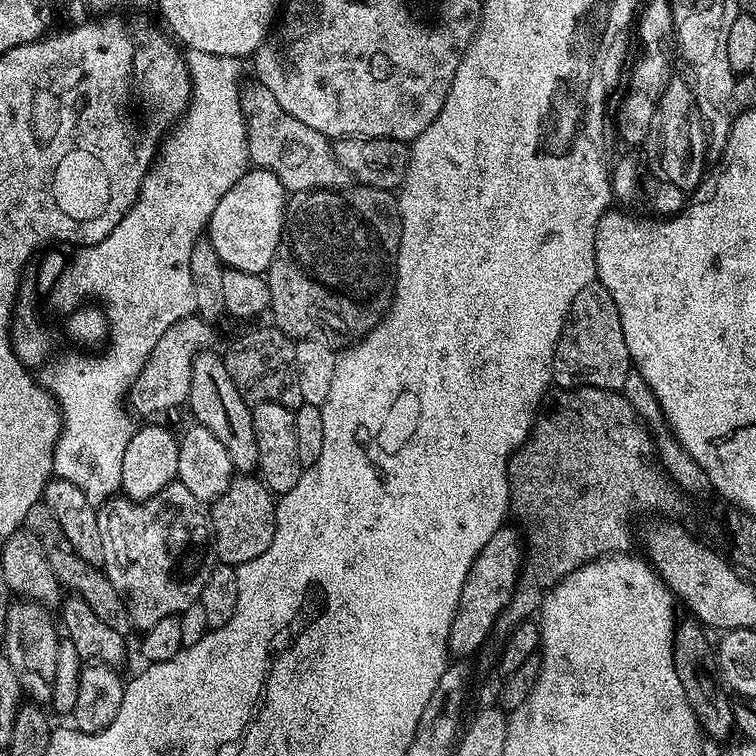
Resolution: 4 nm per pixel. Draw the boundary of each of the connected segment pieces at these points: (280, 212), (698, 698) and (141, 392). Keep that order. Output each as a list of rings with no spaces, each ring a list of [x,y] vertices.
[[[249,167],[248,171],[222,194],[222,202],[214,206],[214,214],[206,229],[206,239],[212,244],[224,268],[243,272],[267,273],[284,232],[286,189],[274,174],[265,168]]]
[[[681,619],[676,625],[674,671],[678,674],[678,682],[682,682],[682,690],[686,690],[686,698],[694,710],[701,729],[711,739],[724,742],[731,737],[728,735],[733,735],[736,726],[732,710],[733,699],[730,697],[729,689],[722,683],[718,671],[718,652],[713,641],[712,644],[708,641],[709,633],[699,620],[687,619]]]
[[[193,314],[174,322],[162,338],[158,338],[158,346],[150,354],[146,366],[138,374],[126,397],[126,404],[137,417],[156,418],[159,412],[168,412],[171,408],[187,405],[190,394],[190,378],[192,363],[199,352],[205,351],[212,340],[213,325],[200,316]]]

